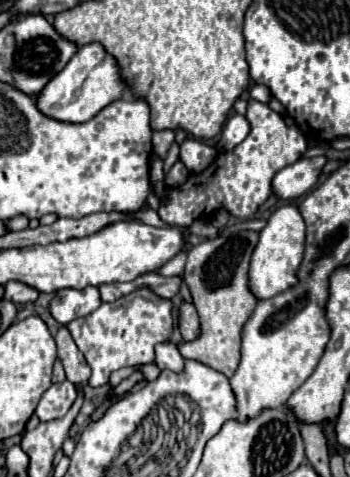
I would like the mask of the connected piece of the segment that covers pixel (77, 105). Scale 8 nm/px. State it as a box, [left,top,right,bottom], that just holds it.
[35,43,127,123]

